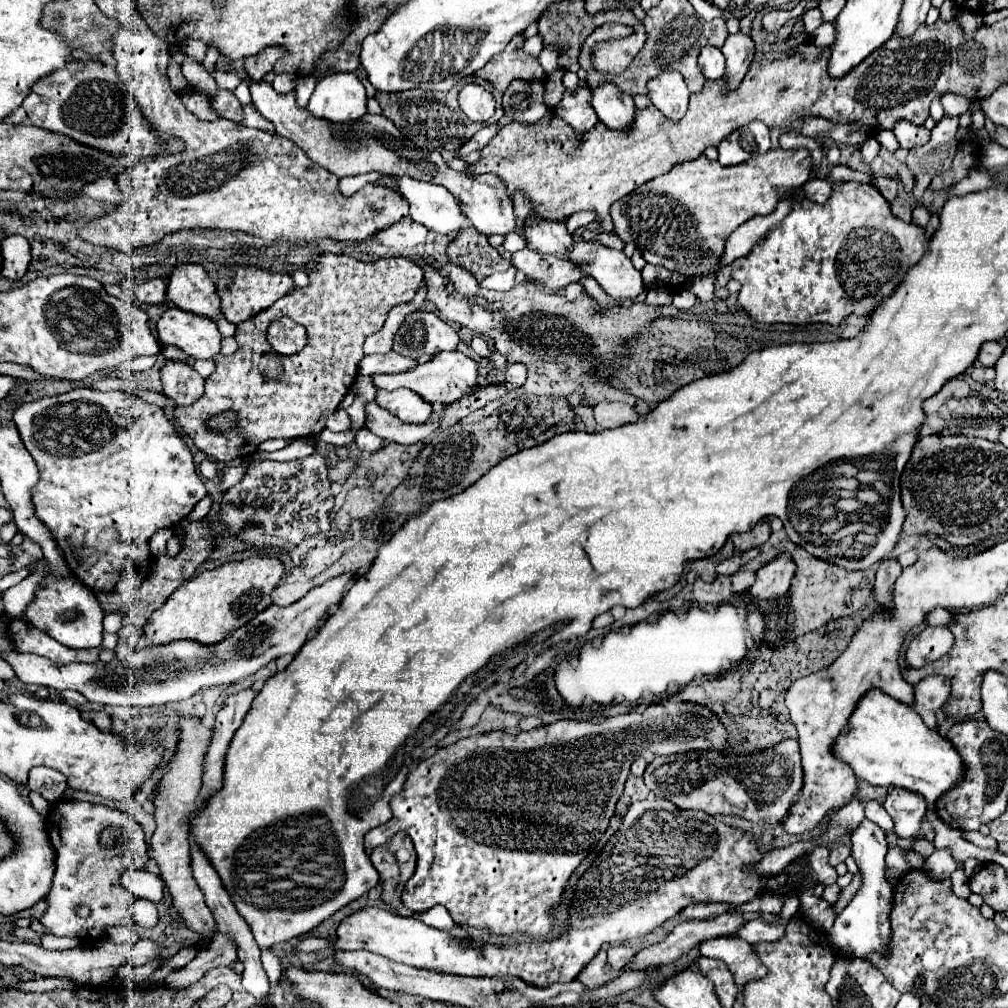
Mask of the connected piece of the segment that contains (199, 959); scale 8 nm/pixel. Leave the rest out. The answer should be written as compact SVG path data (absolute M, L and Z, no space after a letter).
M217 933L215 939L205 947L187 967L173 971L165 977L165 985L171 989L183 989L199 981L213 967L229 967L237 961L237 945L231 937Z

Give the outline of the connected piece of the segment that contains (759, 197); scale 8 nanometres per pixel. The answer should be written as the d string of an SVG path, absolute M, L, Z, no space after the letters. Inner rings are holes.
M771 149L763 157L751 157L751 161L743 161L743 165L723 167L717 161L709 161L701 155L695 161L675 165L669 173L655 177L641 185L637 191L629 193L621 199L621 239L625 243L633 243L647 263L663 265L677 273L687 273L687 277L701 277L709 273L717 273L719 259L725 249L727 237L747 219L755 215L769 215L779 199L791 195L793 191L801 189L813 171L813 159L807 149Z

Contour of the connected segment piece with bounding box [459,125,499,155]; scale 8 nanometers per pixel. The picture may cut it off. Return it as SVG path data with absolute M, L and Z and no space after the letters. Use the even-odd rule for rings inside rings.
M487 125L487 127L483 127L479 133L475 133L475 137L471 137L471 141L467 141L467 145L463 145L459 151L463 153L463 155L467 155L467 153L471 153L471 151L477 151L477 149L483 149L495 135L497 135L497 131L499 131L499 125Z

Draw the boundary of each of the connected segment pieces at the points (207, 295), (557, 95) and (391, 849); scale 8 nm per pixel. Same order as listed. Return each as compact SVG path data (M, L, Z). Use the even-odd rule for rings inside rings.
M177 265L167 285L167 299L177 309L201 317L217 319L221 313L219 295L215 295L215 281L201 265Z
M558 67L545 83L547 90L544 96L544 102L552 109L561 101L562 95L566 89L562 83L564 72L565 69Z
M399 831L395 837L391 837L391 841L387 841L387 845L381 845L379 849L371 851L371 861L381 875L383 901L387 905L391 905L399 915L405 915L405 917L413 915L401 903L403 887L411 879L411 875L415 873L415 865L417 865L417 855L415 855L415 849L413 849L413 843L411 843L409 835ZM399 847L405 847L411 853L411 859L407 863L399 863L395 859L395 851Z

